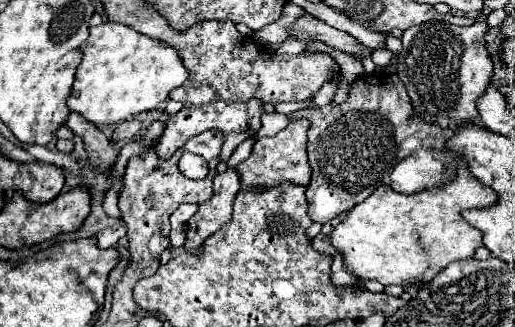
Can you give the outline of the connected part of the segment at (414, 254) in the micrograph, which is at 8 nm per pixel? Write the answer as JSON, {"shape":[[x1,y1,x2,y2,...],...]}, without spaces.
{"shape":[[460,166,452,182,410,196,380,186,332,230,330,244,342,254,344,266,360,280,378,280,384,286,430,282,450,262,470,258,482,246,482,234,468,226,460,212,484,208,492,202,496,202,496,192,476,182,468,174,468,166]]}

